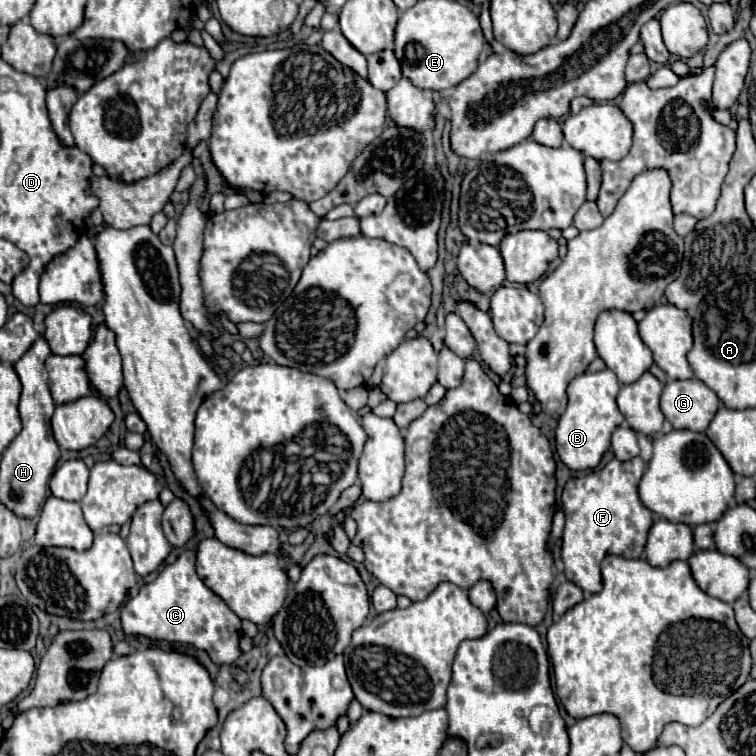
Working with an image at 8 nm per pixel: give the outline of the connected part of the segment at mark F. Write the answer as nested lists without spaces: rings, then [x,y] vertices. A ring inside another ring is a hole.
[[[641,457],[631,461],[611,459],[597,473],[583,477],[571,477],[561,495],[561,507],[565,513],[565,531],[561,545],[561,559],[565,563],[565,577],[579,585],[585,595],[599,593],[601,569],[599,563],[605,555],[623,555],[627,559],[639,559],[647,533],[653,523],[651,511],[641,503],[637,485],[641,481],[645,463]]]

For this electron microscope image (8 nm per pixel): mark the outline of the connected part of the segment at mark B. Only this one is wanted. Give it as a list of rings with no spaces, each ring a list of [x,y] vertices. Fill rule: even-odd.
[[[603,369],[597,373],[583,373],[575,377],[569,387],[569,405],[567,411],[559,417],[555,441],[557,441],[557,455],[559,459],[575,471],[593,469],[601,463],[603,453],[609,449],[611,433],[623,423],[623,413],[619,411],[615,397],[619,393],[619,381],[611,369]]]

